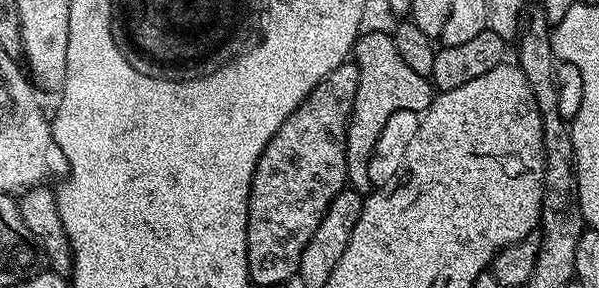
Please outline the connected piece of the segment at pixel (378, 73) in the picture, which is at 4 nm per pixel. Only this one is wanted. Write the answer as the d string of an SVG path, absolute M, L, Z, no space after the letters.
M368 30L357 35L357 42L351 51L351 61L357 68L357 91L353 100L353 110L349 113L349 123L345 127L347 182L352 189L362 192L368 191L374 185L373 178L369 175L369 161L373 158L373 149L376 148L385 125L400 110L423 112L435 97L430 79L407 68L403 56L399 56L399 48L395 48L392 33Z

